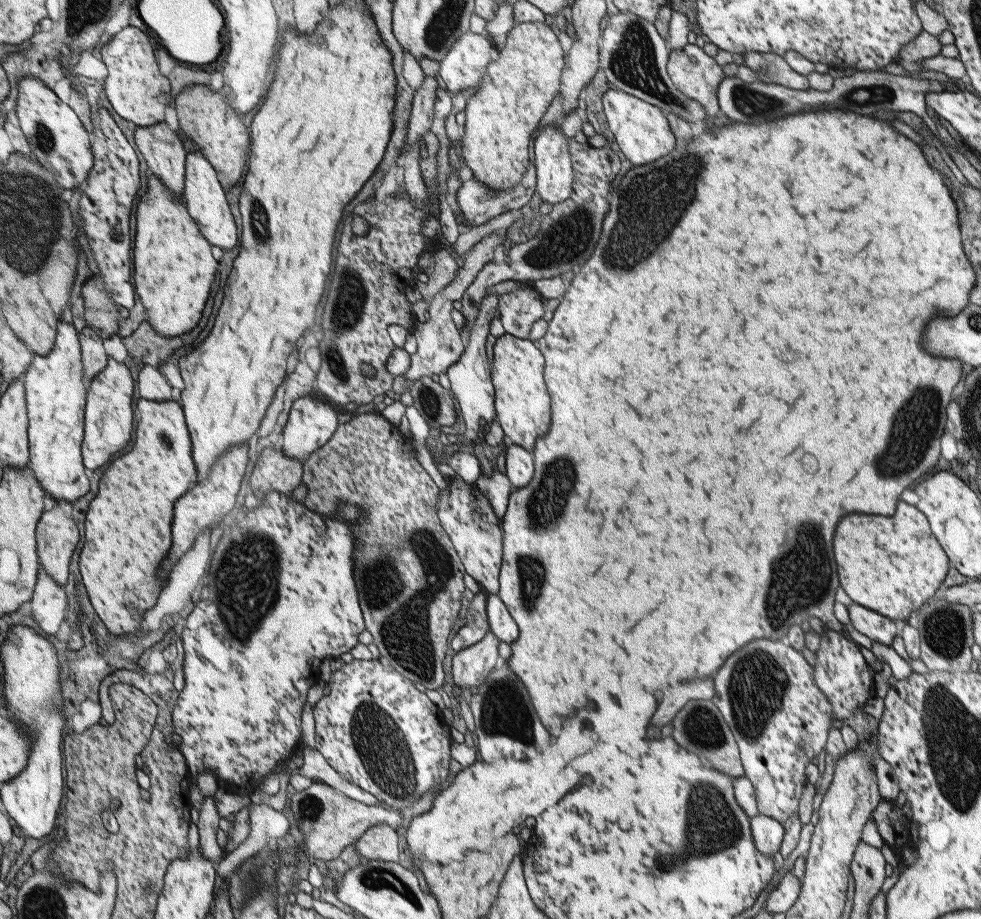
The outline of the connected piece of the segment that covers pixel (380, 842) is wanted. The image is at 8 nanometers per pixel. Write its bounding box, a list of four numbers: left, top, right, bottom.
[355,823,400,863]

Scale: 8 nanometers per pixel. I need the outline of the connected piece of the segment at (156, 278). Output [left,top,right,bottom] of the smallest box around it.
[136,175,221,336]

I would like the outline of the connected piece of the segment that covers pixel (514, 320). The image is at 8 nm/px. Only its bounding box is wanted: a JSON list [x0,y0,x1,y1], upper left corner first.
[498,287,544,339]

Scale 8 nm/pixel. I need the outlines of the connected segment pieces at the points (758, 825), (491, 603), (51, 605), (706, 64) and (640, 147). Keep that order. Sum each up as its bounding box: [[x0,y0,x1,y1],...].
[[751,814,785,856],[486,594,519,644],[31,569,70,634],[667,43,724,118],[603,89,678,166]]

